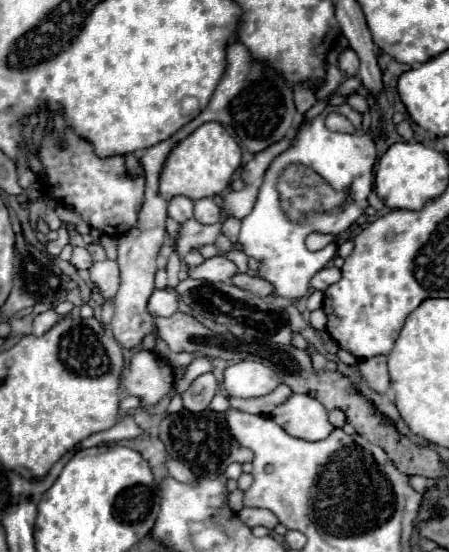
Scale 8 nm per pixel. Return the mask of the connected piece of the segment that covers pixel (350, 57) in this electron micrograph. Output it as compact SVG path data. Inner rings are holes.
M346 49L340 59L338 59L338 67L342 71L344 77L356 77L358 69L360 69L360 61L358 61L358 55L352 51L352 49Z

